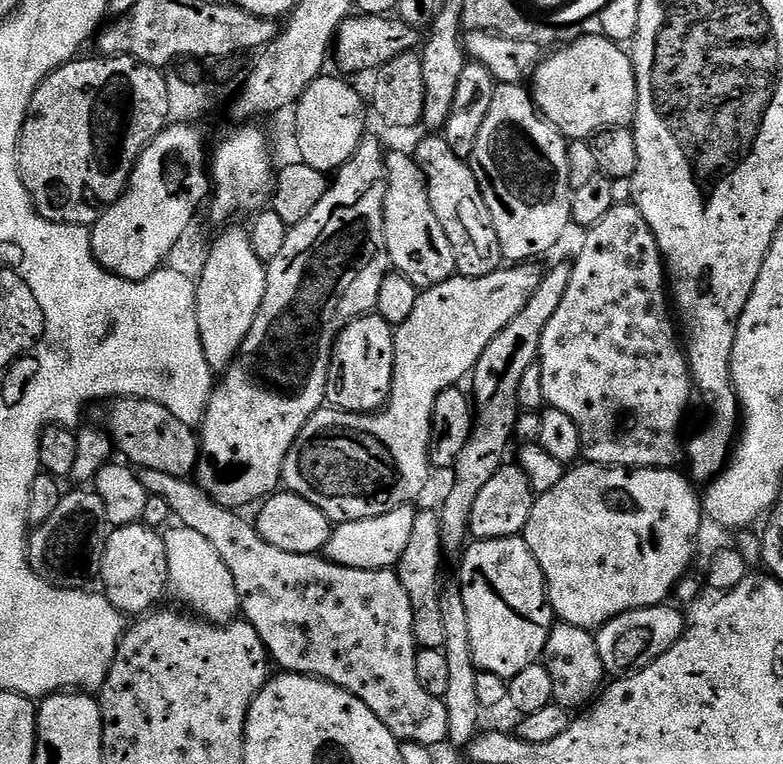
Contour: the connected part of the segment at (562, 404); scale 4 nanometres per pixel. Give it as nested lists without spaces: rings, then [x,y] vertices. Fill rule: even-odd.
[[[617,202],[593,228],[587,229],[584,245],[580,248],[576,260],[572,264],[570,286],[566,286],[566,294],[562,298],[562,306],[554,310],[554,318],[546,326],[540,339],[540,355],[538,363],[541,366],[542,394],[545,405],[549,408],[562,410],[562,414],[574,418],[580,428],[580,446],[582,456],[589,464],[606,464],[617,468],[672,468],[676,455],[682,452],[682,436],[680,440],[680,423],[684,420],[684,411],[688,408],[688,399],[693,399],[694,385],[692,371],[688,368],[688,357],[682,347],[678,335],[678,324],[670,307],[670,292],[666,287],[666,265],[660,244],[654,238],[646,218],[636,209],[635,203]]]

